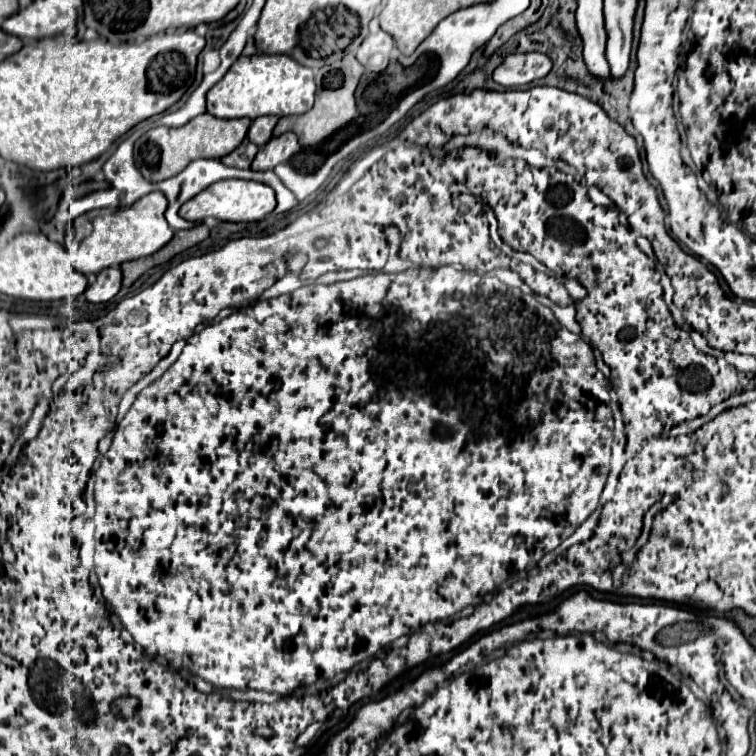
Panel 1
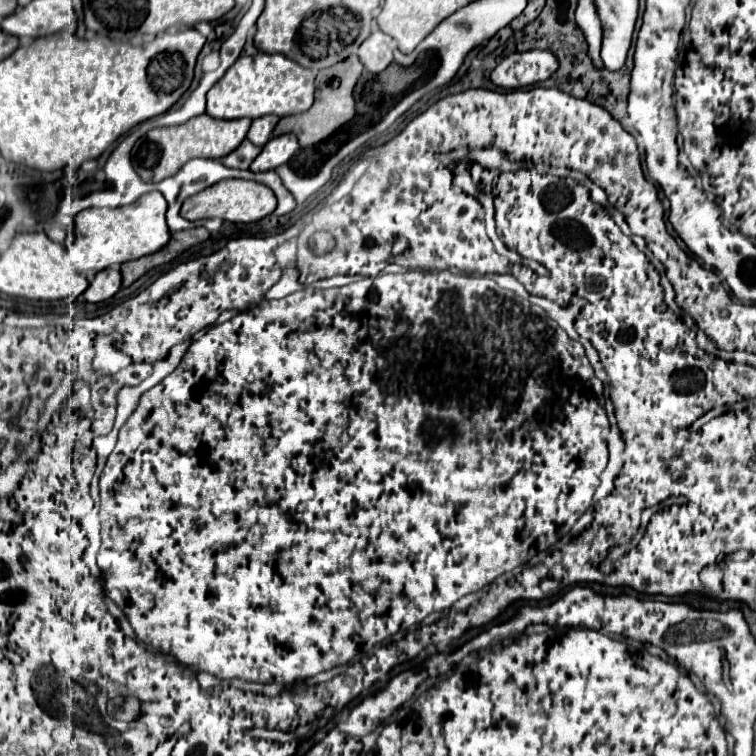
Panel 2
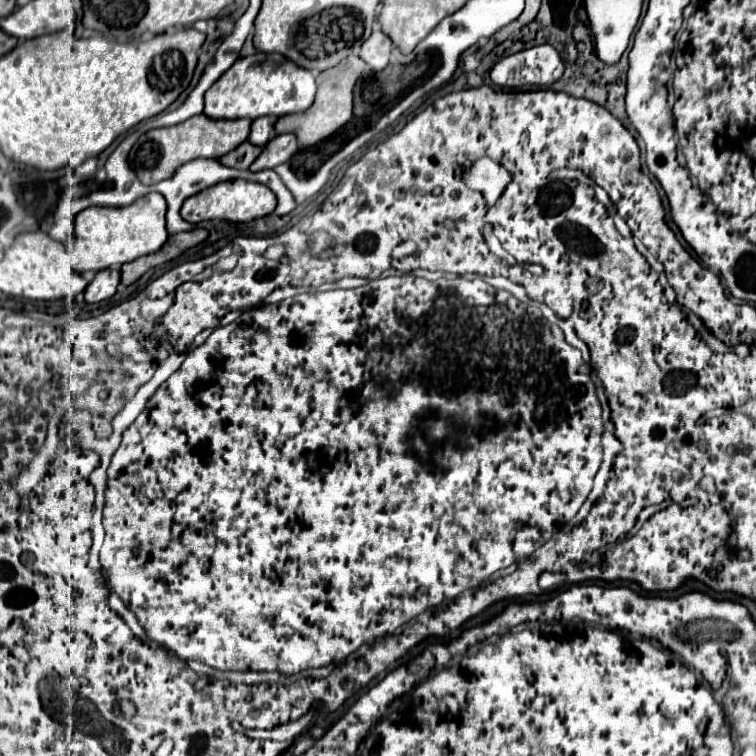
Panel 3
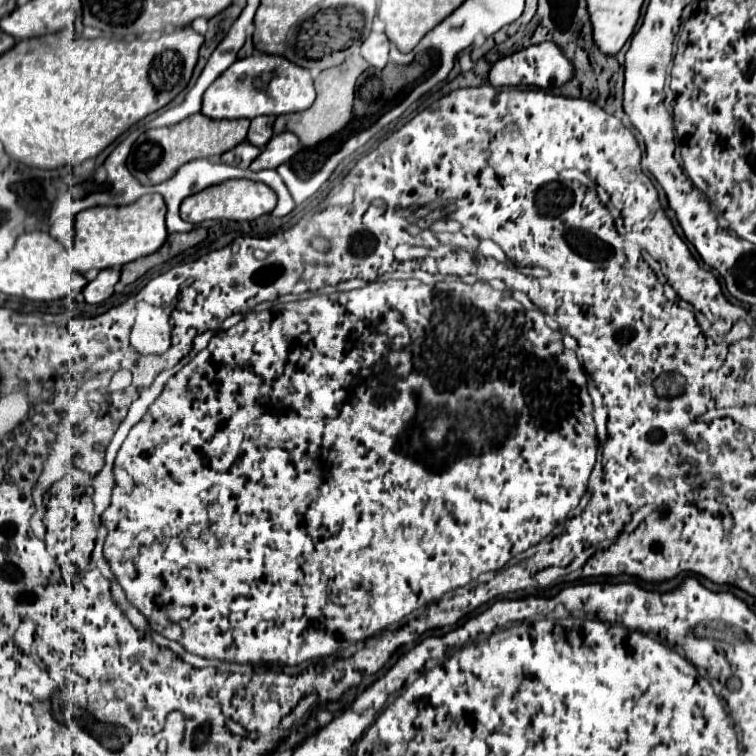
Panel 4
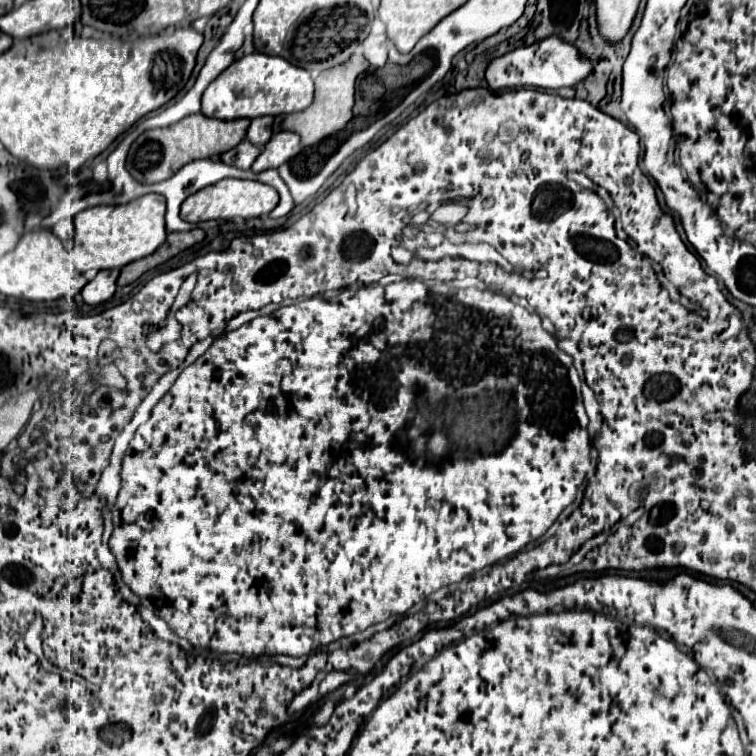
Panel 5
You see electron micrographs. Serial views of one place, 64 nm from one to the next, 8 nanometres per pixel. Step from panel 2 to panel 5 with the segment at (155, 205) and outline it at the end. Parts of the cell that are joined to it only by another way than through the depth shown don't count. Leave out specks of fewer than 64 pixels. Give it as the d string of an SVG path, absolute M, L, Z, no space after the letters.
M146 194L134 202L120 206L94 206L82 210L74 218L76 240L72 256L76 270L86 272L90 268L94 270L122 268L134 260L152 254L166 240L164 212L166 212L166 202L158 194Z

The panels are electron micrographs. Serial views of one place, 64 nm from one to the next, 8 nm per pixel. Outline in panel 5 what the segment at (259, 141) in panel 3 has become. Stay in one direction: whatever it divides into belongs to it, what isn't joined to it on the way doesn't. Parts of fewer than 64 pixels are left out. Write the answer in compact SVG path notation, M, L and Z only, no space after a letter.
M266 116L266 118L254 118L250 128L248 128L248 140L258 146L258 148L264 148L264 144L270 140L272 136L272 122L274 122L274 116Z

